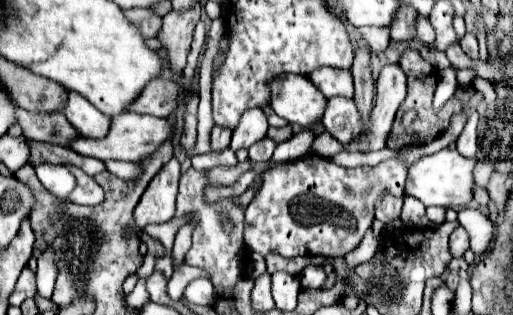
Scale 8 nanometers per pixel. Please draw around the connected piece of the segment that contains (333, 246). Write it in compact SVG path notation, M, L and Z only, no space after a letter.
M310 154L288 164L278 164L270 172L262 174L262 178L264 184L260 192L246 208L244 242L262 256L266 256L268 252L278 252L284 258L316 256L316 254L336 258L336 256L346 256L362 242L366 230L374 220L374 204L378 202L380 196L404 194L406 168L400 160L386 160L374 168L342 168L326 158Z

